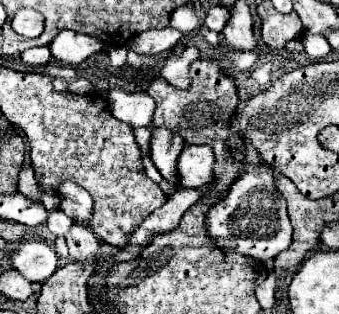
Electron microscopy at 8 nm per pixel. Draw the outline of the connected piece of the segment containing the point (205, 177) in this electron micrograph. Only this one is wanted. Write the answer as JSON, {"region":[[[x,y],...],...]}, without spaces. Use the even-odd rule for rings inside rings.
{"region":[[[185,145],[177,163],[181,187],[199,189],[203,185],[209,185],[215,179],[213,165],[215,155],[209,145]]]}

